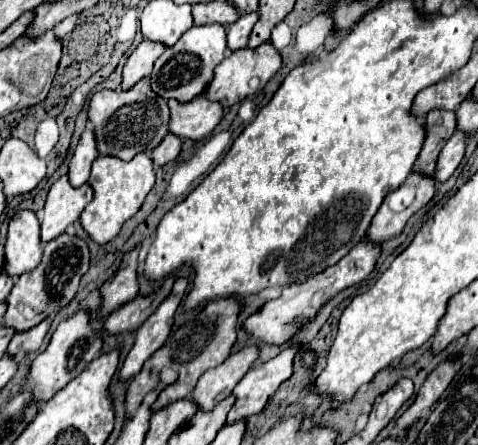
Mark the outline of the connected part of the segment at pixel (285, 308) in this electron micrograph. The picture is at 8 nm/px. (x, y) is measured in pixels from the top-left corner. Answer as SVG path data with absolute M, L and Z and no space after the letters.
M362 239L356 247L350 249L348 257L342 257L336 265L324 269L322 273L314 275L312 279L308 279L308 281L300 283L300 285L284 287L280 297L266 301L262 305L262 309L258 309L254 315L250 315L244 321L244 331L250 333L260 343L268 343L268 345L288 343L308 321L312 321L316 317L316 313L332 297L336 297L340 291L344 291L348 287L354 287L354 285L360 285L364 279L368 279L368 275L374 271L378 255L380 255L380 247L378 245L370 245L368 241Z

